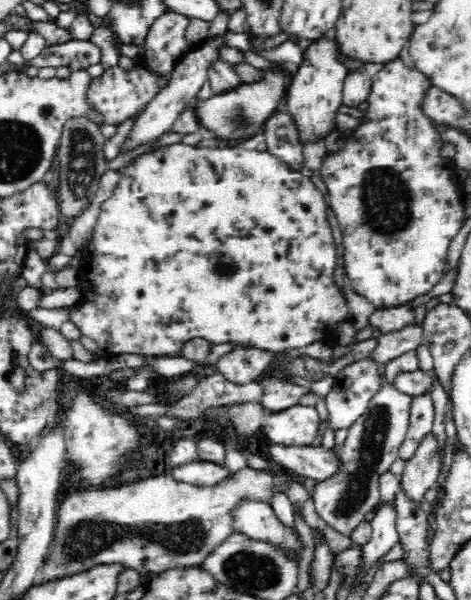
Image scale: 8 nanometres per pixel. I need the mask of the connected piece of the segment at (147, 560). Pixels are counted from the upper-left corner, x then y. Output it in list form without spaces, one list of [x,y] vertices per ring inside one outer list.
[[[246,466],[234,472],[232,478],[218,486],[196,487],[178,482],[168,476],[156,476],[140,480],[130,486],[109,489],[78,490],[70,494],[59,504],[57,510],[54,542],[50,556],[44,562],[43,584],[64,577],[87,572],[90,568],[102,565],[120,565],[133,569],[140,575],[146,572],[158,572],[178,568],[199,567],[204,560],[231,535],[231,514],[229,510],[242,497],[269,501],[271,492],[276,489],[286,491],[286,476],[272,476],[263,470],[252,470]]]

